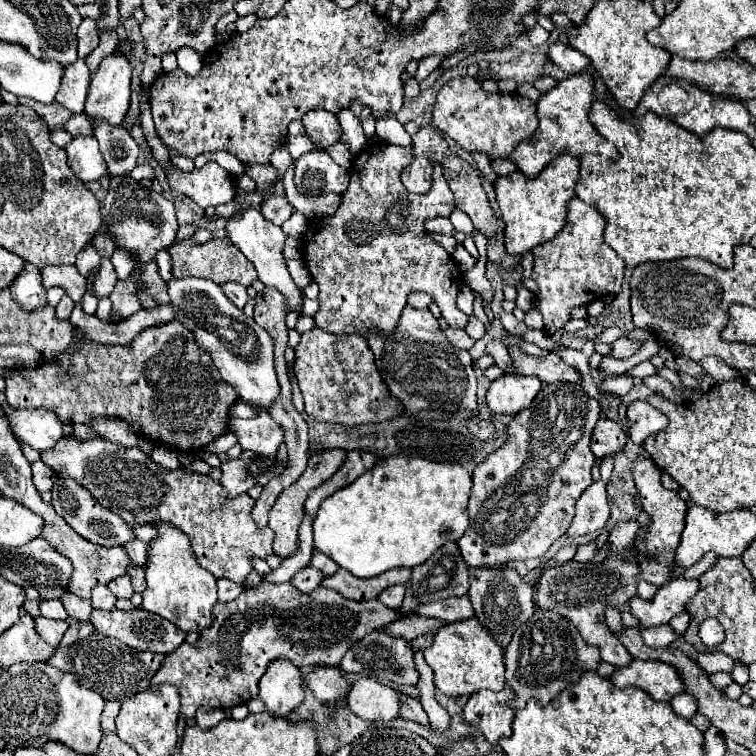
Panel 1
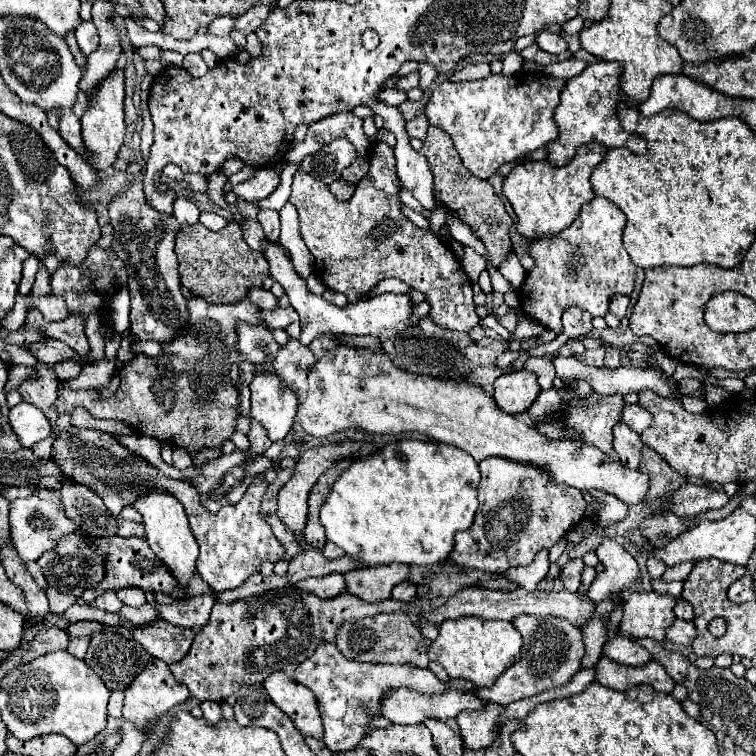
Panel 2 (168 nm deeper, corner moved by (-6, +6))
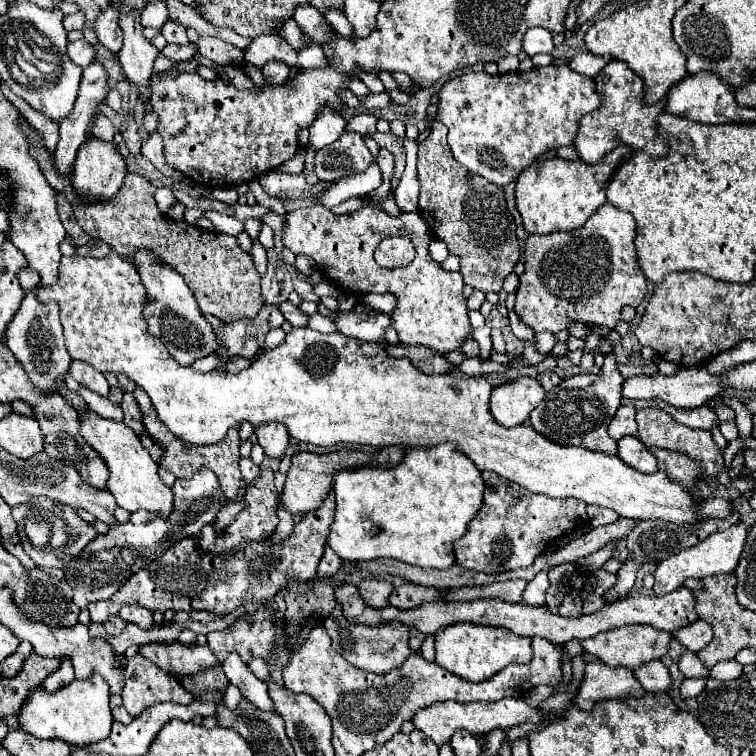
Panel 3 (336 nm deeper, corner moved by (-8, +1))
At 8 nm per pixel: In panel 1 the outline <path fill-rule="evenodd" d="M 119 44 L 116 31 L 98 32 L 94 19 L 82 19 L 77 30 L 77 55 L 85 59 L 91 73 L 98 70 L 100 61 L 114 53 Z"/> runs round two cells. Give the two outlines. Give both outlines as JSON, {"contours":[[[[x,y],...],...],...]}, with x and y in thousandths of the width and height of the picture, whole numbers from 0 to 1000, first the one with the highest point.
{"contours":[[[[111,24],[102,40],[102,73],[114,78],[132,57],[124,25]]],[[[151,40],[131,42],[131,53],[132,57],[130,61],[127,61],[123,69],[112,78],[112,85],[119,91],[120,97],[127,95],[132,81],[151,70],[151,66],[153,66],[159,58],[157,50]]]]}

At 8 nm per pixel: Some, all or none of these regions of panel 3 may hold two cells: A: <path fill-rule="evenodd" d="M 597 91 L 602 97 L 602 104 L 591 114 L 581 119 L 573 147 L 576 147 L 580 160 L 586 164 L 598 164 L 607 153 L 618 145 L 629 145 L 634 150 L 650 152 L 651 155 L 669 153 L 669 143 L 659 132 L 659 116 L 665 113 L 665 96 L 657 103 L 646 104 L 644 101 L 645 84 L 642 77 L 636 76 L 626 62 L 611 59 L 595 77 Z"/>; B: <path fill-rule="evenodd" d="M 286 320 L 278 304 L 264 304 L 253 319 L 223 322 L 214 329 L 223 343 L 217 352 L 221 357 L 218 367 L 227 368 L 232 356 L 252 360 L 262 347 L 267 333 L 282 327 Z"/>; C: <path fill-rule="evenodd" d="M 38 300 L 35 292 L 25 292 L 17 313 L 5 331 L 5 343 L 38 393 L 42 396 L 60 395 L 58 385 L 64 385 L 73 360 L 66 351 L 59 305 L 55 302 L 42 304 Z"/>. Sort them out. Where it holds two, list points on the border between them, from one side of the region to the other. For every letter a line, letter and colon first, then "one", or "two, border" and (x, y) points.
A: one
B: one
C: one

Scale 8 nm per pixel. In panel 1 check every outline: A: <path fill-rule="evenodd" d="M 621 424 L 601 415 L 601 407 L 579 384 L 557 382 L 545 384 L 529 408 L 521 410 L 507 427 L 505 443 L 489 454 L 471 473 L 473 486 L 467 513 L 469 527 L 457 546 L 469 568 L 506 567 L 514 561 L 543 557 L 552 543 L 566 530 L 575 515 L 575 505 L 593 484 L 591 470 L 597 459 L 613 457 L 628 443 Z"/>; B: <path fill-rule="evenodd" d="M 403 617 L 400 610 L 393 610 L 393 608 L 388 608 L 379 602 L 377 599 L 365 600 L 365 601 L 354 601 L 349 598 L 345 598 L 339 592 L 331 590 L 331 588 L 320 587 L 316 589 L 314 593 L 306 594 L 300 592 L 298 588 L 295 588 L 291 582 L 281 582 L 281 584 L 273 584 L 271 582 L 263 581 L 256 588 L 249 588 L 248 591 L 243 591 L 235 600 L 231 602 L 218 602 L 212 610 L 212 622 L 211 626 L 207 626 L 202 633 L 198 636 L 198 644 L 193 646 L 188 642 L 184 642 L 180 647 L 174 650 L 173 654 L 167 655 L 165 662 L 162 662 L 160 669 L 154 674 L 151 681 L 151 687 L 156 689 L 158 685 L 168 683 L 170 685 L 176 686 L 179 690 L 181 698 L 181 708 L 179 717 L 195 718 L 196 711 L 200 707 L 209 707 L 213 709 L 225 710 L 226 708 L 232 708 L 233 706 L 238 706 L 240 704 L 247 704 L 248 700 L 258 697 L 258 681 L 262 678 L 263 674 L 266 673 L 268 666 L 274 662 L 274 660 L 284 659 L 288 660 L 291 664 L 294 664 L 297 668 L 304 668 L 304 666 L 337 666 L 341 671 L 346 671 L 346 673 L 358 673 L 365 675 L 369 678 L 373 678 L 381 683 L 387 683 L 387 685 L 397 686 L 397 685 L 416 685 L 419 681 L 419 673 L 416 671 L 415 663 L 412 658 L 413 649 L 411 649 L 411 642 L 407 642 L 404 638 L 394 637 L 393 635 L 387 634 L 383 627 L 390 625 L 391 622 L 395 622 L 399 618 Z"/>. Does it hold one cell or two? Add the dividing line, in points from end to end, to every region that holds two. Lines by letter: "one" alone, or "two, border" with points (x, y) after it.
A: two, border (601, 415), (593, 427), (589, 444), (596, 459)
B: two, border (382, 629), (373, 629), (358, 639), (341, 658), (339, 666)

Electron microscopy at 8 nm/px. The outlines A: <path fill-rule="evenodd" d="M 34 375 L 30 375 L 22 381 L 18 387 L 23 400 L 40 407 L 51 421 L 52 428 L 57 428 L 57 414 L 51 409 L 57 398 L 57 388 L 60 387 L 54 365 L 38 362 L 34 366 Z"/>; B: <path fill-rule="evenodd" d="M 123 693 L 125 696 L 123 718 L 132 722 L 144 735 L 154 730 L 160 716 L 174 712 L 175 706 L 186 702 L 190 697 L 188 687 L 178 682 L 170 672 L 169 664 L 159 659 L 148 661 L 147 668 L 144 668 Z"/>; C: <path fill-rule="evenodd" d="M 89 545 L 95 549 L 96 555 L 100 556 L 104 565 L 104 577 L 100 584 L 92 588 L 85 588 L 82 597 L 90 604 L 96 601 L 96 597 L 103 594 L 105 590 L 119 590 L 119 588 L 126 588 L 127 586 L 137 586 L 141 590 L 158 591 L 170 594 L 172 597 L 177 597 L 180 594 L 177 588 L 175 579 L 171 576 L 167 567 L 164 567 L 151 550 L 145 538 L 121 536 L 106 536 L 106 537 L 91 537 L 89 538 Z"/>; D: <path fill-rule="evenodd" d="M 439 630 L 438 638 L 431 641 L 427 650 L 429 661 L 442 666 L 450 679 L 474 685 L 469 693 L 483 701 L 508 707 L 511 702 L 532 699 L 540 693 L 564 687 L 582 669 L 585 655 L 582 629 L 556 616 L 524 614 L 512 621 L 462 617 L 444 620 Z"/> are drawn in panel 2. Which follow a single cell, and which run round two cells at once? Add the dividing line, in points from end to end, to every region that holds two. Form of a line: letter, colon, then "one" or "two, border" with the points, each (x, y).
A: one
B: one
C: one
D: two, border (512, 621), (511, 623), (520, 635), (522, 642), (520, 655), (490, 687), (474, 687)

